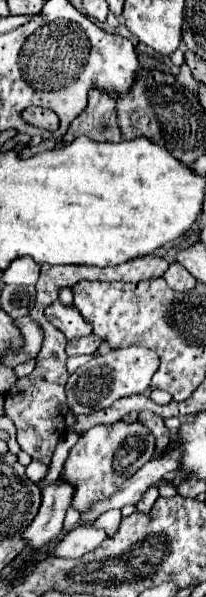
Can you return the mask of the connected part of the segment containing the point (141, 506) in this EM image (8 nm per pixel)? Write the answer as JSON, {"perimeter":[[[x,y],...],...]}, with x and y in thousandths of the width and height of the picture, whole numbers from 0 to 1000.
{"perimeter":[[[738,814],[689,831],[680,839],[660,844],[675,858],[718,859],[752,841],[752,836],[772,832],[767,816]]]}

